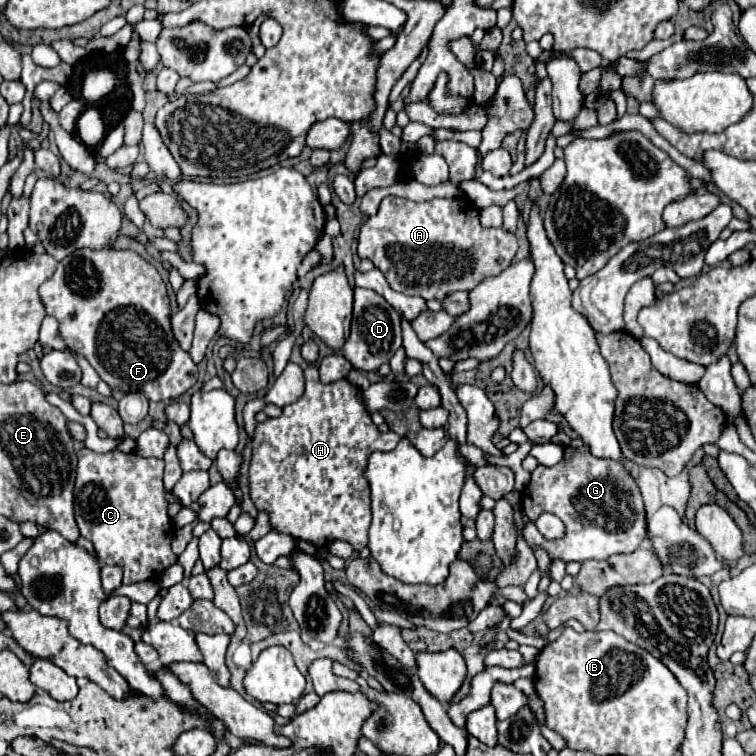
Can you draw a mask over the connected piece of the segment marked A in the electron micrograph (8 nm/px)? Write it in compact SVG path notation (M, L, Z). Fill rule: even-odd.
M386 196L380 202L378 214L370 216L360 228L358 236L358 256L368 258L388 280L388 284L408 296L446 298L458 290L472 290L484 278L498 276L504 268L510 266L518 250L516 236L504 228L482 228L476 206L468 198L432 198L428 202L416 204L398 196Z

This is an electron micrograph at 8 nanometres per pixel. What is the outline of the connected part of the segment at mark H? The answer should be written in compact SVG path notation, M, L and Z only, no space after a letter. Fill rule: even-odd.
M308 366L304 376L304 394L294 404L284 406L282 416L268 418L256 426L248 478L250 498L260 512L268 512L270 526L276 532L292 534L294 540L304 540L318 548L328 546L334 540L344 540L356 552L360 552L368 544L370 526L370 484L364 478L366 458L376 450L394 450L400 442L400 436L392 430L388 434L378 432L362 402L362 392L348 380L342 378L334 384L322 384L318 380L316 366Z

